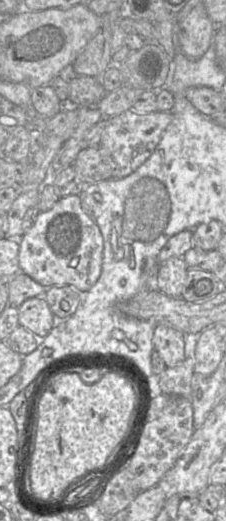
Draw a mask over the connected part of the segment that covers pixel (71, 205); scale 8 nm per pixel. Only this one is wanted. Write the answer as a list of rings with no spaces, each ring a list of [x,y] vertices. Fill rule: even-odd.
[[[80,195],[61,197],[50,210],[40,212],[33,226],[18,241],[21,272],[45,288],[70,286],[80,293],[86,293],[101,275],[103,236],[93,217],[82,208]]]

